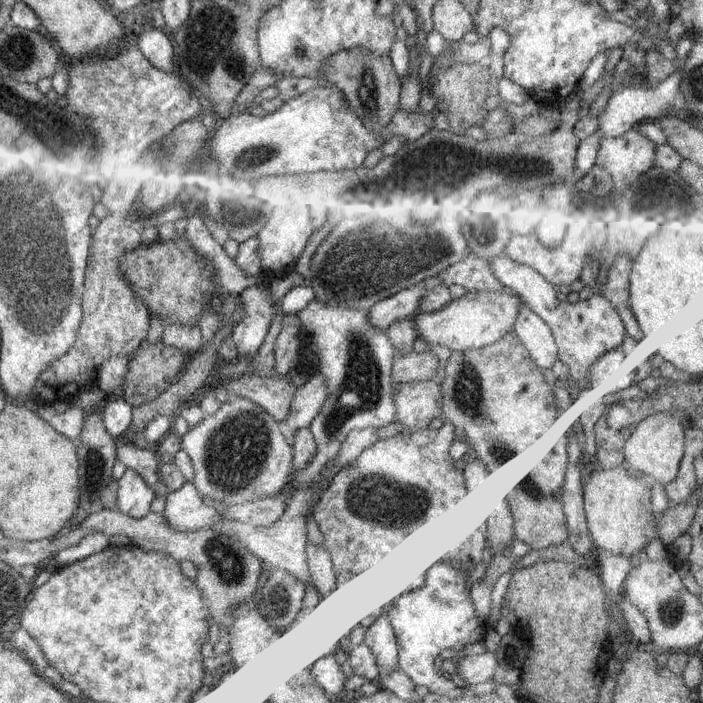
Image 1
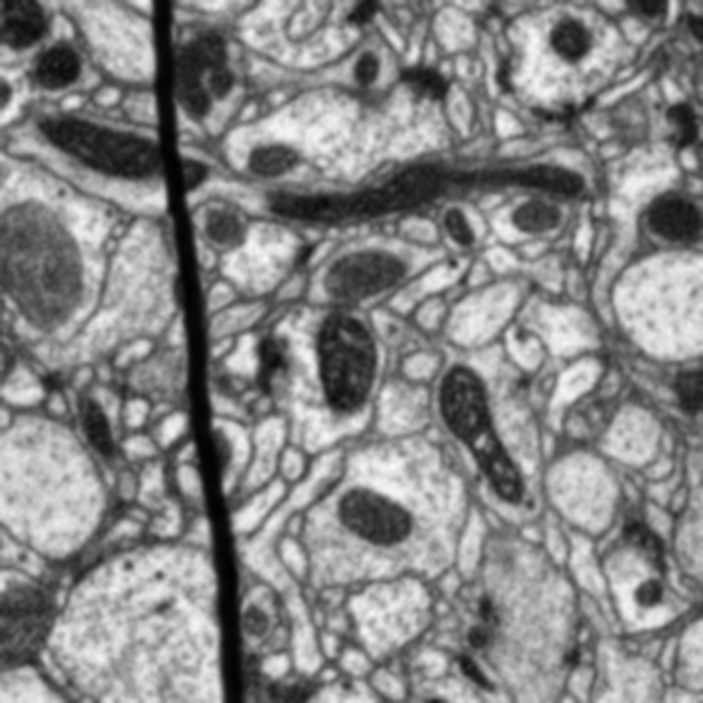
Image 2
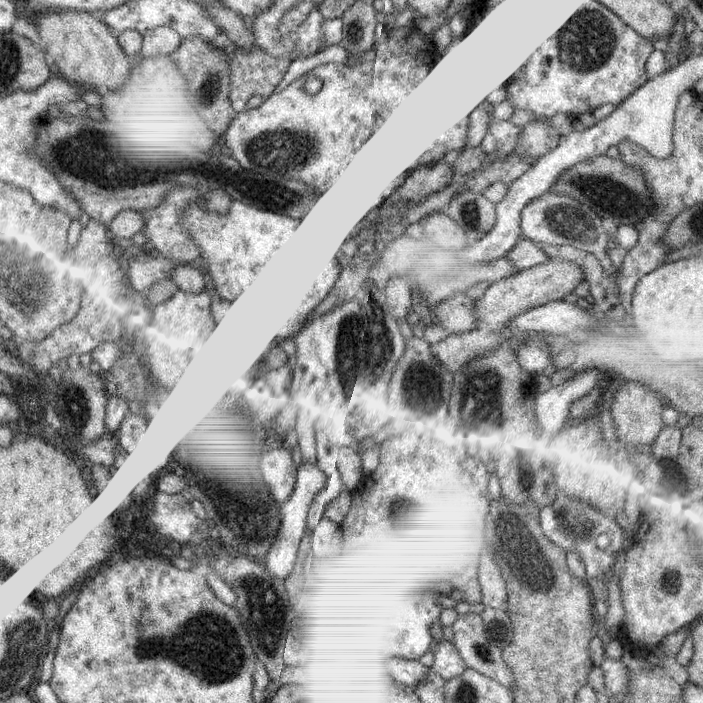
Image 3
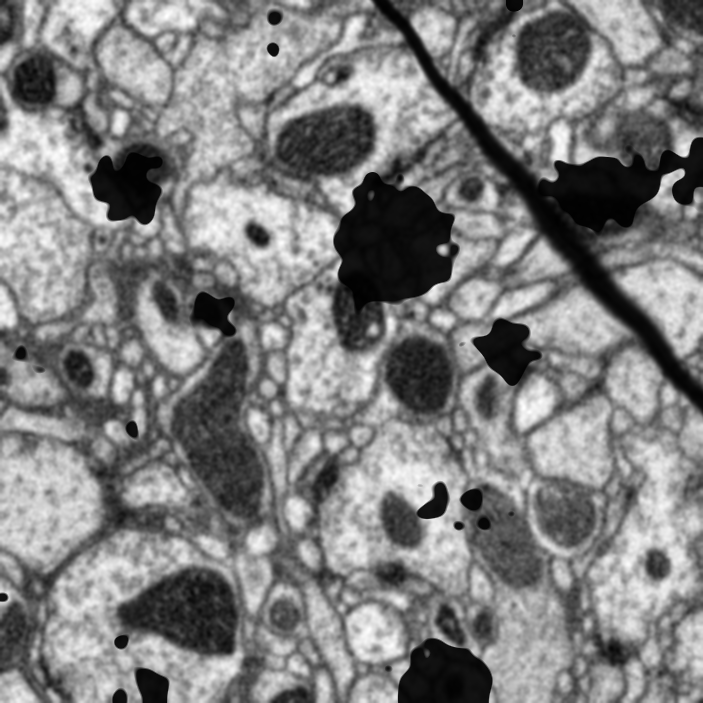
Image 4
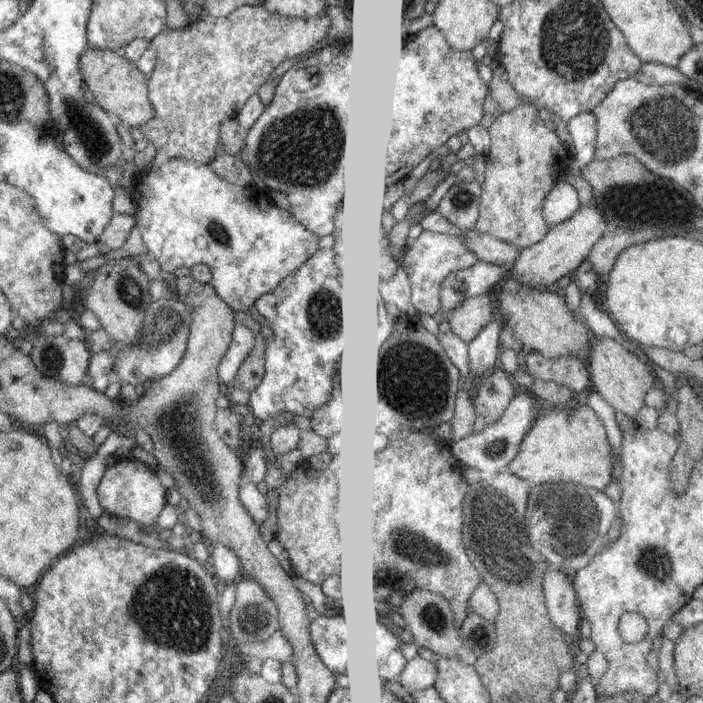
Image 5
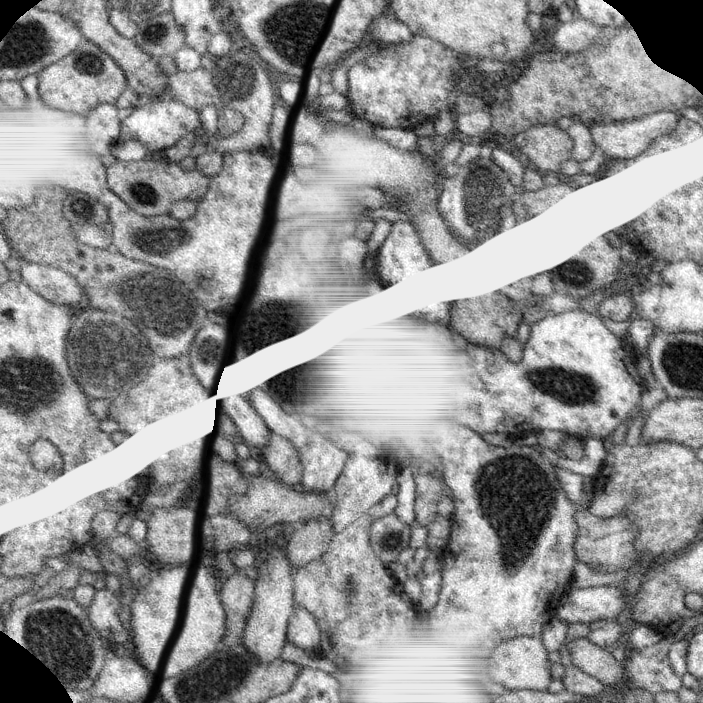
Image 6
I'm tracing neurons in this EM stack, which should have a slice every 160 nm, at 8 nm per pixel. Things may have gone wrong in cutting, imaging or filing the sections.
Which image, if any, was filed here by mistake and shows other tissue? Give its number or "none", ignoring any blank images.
none

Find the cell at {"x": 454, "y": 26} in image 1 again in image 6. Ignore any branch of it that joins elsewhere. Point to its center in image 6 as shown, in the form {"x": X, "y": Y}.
{"x": 520, "y": 662}

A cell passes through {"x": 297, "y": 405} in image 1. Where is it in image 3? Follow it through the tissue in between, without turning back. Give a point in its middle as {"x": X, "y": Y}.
{"x": 281, "y": 559}

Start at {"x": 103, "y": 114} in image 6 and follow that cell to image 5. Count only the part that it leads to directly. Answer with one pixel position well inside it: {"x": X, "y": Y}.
{"x": 419, "y": 674}

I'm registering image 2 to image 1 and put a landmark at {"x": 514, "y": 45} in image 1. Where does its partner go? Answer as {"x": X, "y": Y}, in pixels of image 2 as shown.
{"x": 531, "y": 63}

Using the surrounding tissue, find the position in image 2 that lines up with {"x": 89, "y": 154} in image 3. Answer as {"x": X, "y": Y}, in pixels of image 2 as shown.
{"x": 140, "y": 160}

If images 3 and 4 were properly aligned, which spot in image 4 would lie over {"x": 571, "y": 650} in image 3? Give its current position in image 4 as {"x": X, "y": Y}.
{"x": 562, "y": 643}

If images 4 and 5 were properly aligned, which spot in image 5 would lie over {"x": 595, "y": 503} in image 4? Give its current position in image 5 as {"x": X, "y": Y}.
{"x": 601, "y": 512}

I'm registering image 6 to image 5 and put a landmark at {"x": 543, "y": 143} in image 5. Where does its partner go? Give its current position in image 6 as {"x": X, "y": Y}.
{"x": 362, "y": 645}

